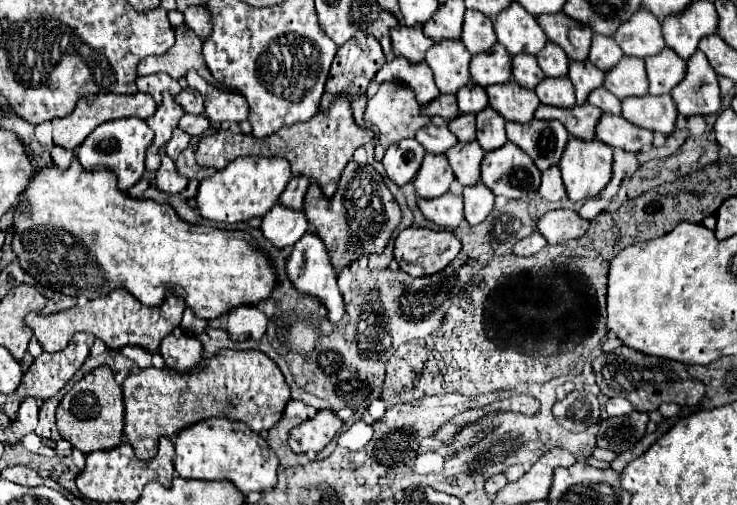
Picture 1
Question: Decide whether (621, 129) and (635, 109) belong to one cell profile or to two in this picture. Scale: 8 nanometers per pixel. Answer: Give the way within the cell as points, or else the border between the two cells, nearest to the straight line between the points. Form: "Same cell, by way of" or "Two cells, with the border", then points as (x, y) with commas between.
Two cells, with the border (622, 115), (629, 122), (641, 128), (651, 130), (654, 133)

